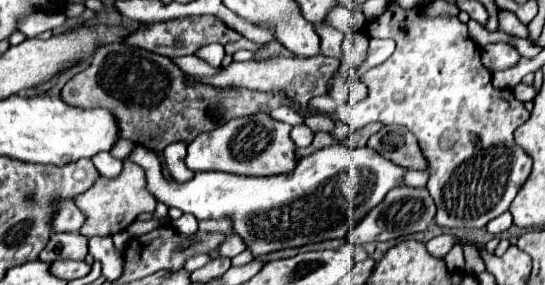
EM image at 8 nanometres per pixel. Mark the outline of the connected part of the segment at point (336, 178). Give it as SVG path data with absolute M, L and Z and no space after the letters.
M136 144L128 160L146 170L148 190L166 206L190 212L198 220L230 218L232 234L244 240L254 258L284 248L344 238L350 228L356 228L356 224L384 200L388 190L404 184L404 174L408 172L404 166L384 160L384 156L366 146L350 148L344 144L332 144L300 158L288 174L238 176L228 172L196 172L196 176L184 184L168 182L162 176L158 156L146 146Z

